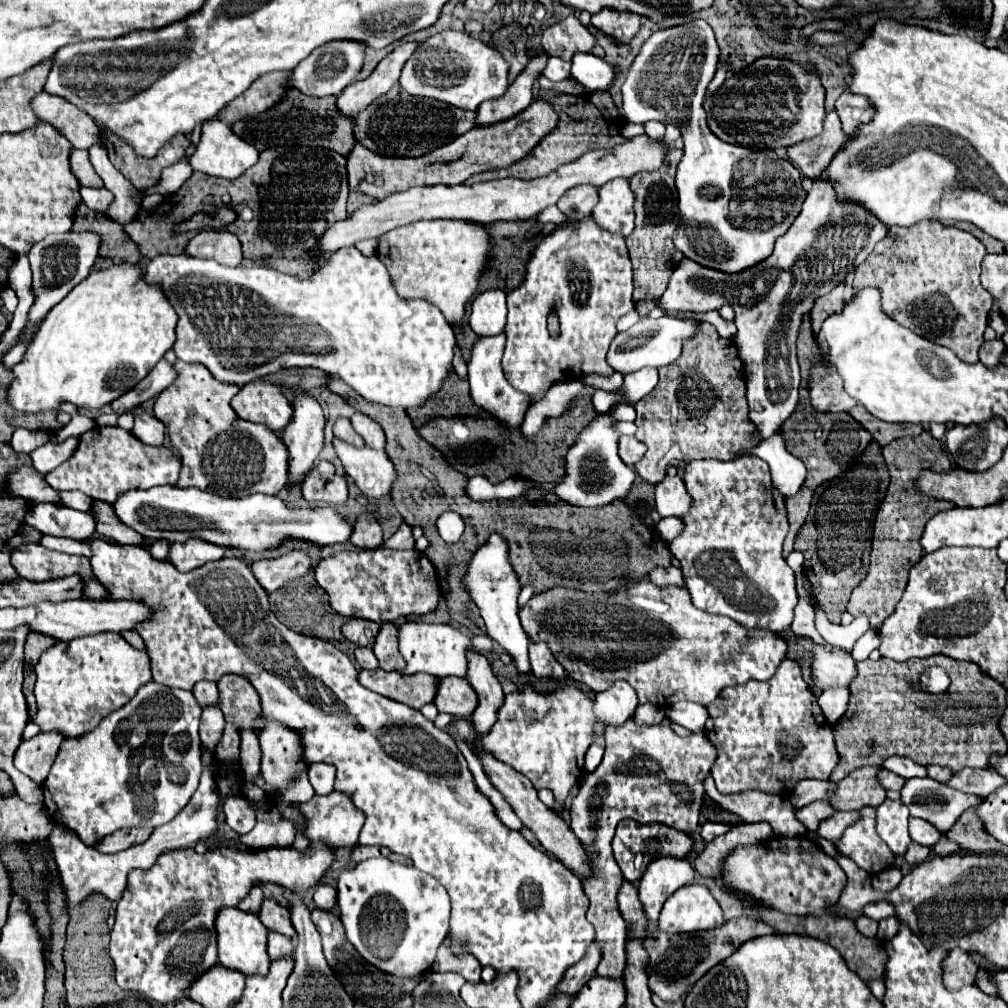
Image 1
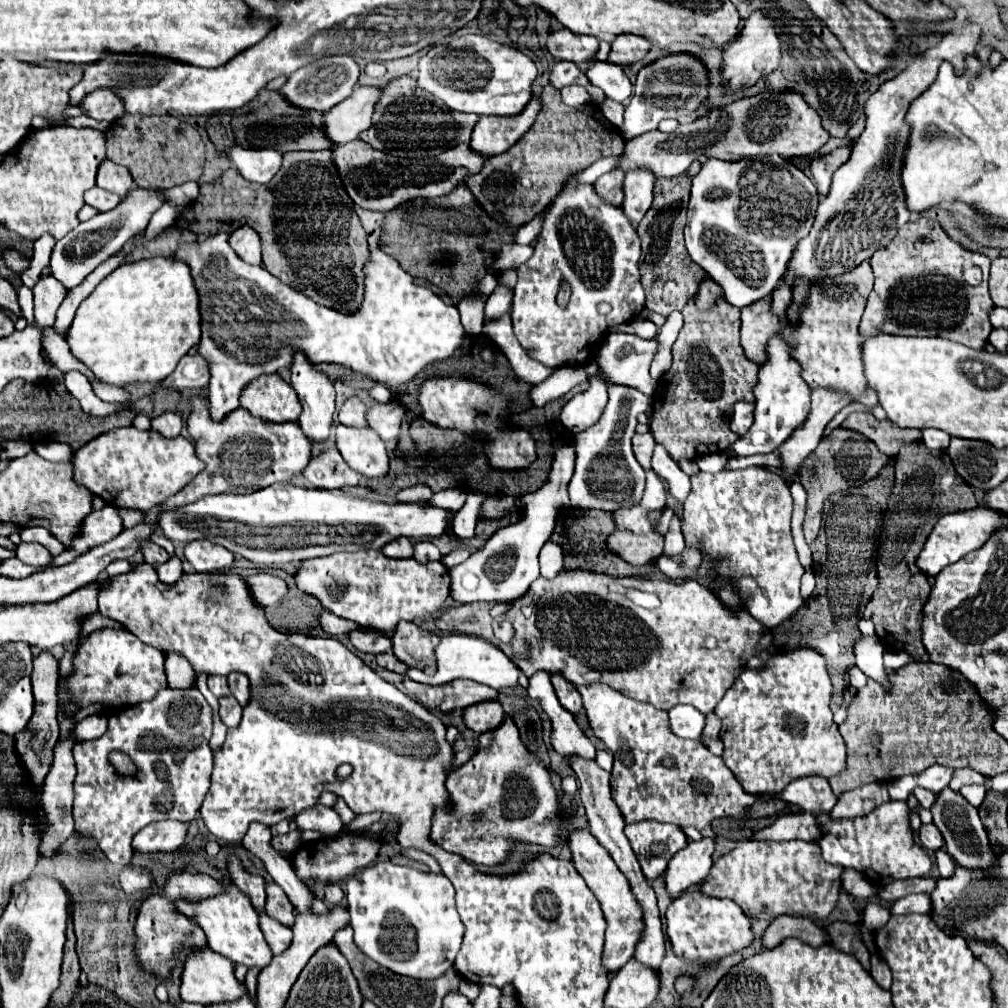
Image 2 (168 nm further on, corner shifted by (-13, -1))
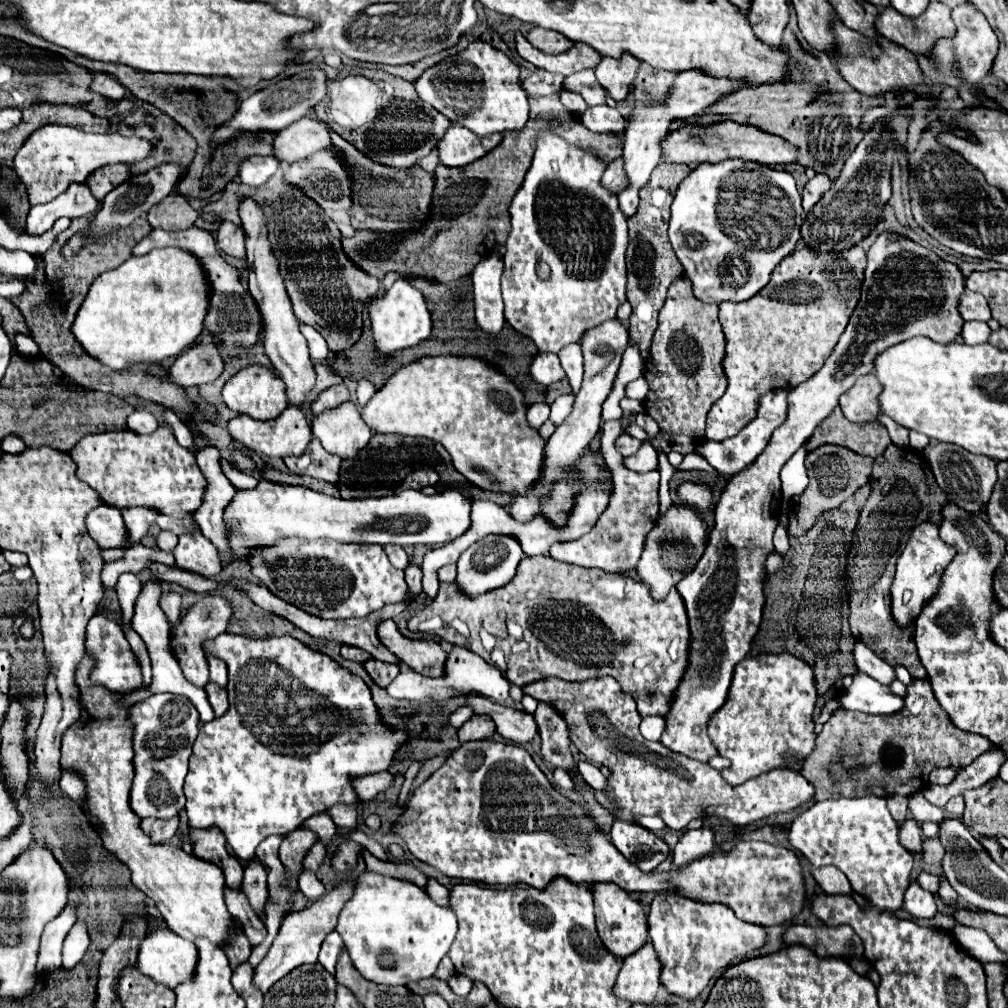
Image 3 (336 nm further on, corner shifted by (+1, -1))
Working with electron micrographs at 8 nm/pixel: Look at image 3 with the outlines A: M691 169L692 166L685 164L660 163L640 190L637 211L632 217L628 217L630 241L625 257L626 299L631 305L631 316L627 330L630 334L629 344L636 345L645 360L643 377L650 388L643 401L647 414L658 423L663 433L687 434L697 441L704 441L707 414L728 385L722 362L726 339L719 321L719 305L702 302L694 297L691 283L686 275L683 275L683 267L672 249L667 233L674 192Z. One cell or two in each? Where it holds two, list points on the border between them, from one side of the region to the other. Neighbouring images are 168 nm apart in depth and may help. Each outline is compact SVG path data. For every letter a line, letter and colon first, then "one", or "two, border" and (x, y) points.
A: two, border (682, 275), (666, 290), (666, 299), (659, 309), (658, 323), (653, 331), (645, 360)

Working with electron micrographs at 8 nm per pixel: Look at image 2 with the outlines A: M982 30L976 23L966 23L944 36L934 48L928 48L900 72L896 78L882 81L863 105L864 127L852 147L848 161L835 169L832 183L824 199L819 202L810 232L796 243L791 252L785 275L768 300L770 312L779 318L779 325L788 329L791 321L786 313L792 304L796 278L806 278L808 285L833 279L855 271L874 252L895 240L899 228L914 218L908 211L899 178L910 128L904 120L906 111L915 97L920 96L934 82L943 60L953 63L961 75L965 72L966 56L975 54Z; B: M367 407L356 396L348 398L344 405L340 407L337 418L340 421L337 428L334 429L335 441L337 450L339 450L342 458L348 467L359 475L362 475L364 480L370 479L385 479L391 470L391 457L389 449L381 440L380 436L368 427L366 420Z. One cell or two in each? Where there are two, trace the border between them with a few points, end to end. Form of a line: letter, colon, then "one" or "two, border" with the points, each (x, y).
A: one
B: two, border (340, 423), (355, 428), (363, 429), (367, 427)

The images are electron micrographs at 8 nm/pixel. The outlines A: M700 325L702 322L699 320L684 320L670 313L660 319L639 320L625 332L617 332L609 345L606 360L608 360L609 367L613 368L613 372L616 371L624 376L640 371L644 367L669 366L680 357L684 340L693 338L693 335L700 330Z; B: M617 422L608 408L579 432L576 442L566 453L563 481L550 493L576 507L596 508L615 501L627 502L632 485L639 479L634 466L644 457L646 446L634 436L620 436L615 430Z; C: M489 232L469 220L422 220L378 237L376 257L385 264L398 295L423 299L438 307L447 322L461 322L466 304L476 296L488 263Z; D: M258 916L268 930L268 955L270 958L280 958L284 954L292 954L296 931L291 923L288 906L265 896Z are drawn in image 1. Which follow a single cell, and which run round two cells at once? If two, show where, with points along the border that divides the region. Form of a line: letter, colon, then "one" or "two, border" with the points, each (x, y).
A: one
B: two, border (620, 436), (617, 442), (618, 455), (628, 465), (633, 466)
C: one
D: two, border (268, 930), (276, 930), (294, 941)

